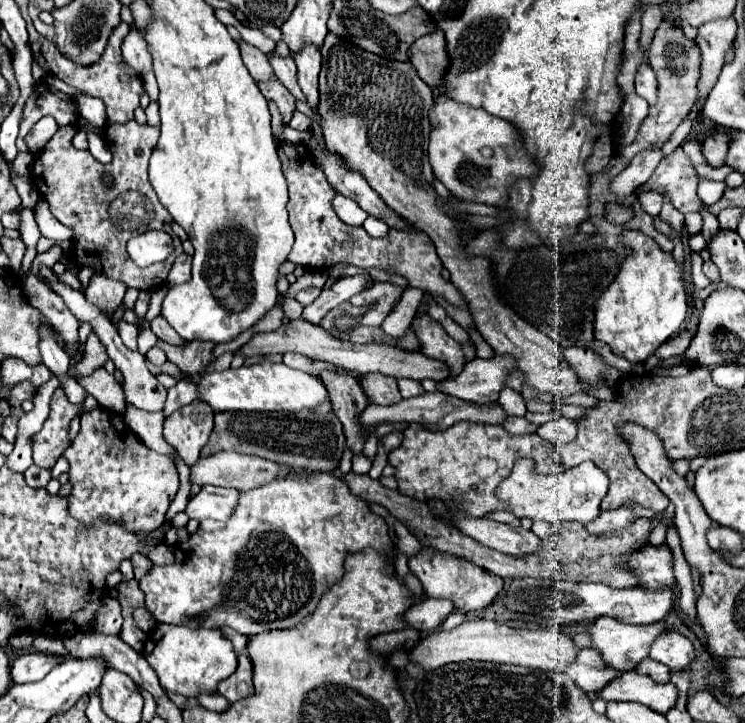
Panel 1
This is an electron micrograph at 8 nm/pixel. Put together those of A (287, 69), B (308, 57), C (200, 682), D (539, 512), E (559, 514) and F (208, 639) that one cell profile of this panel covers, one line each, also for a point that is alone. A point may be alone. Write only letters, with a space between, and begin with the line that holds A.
A
B
C F
D E

